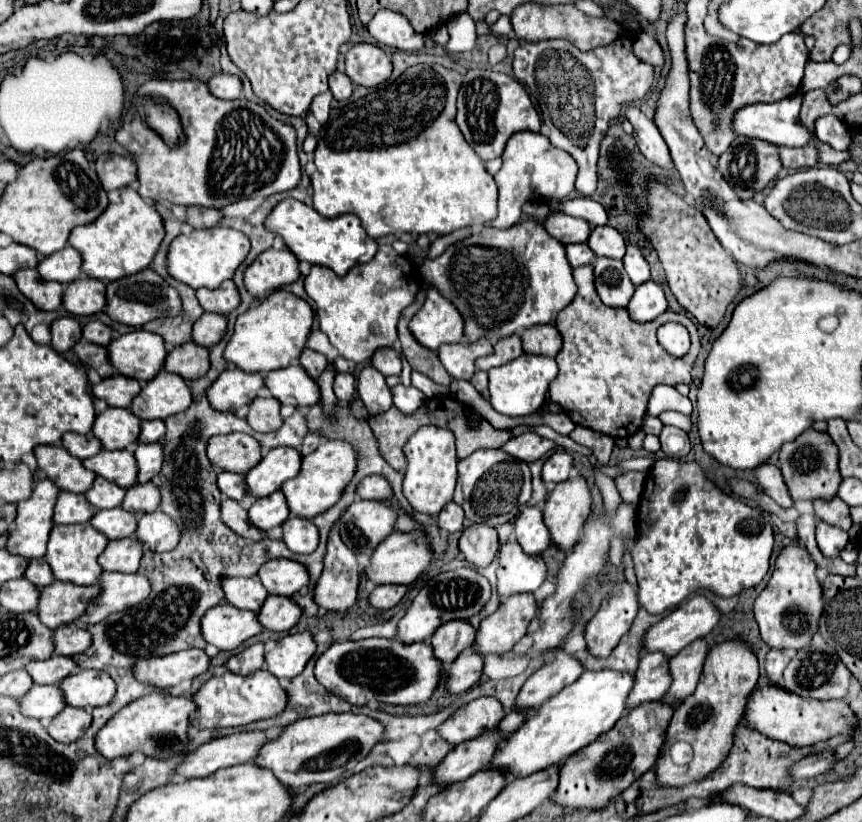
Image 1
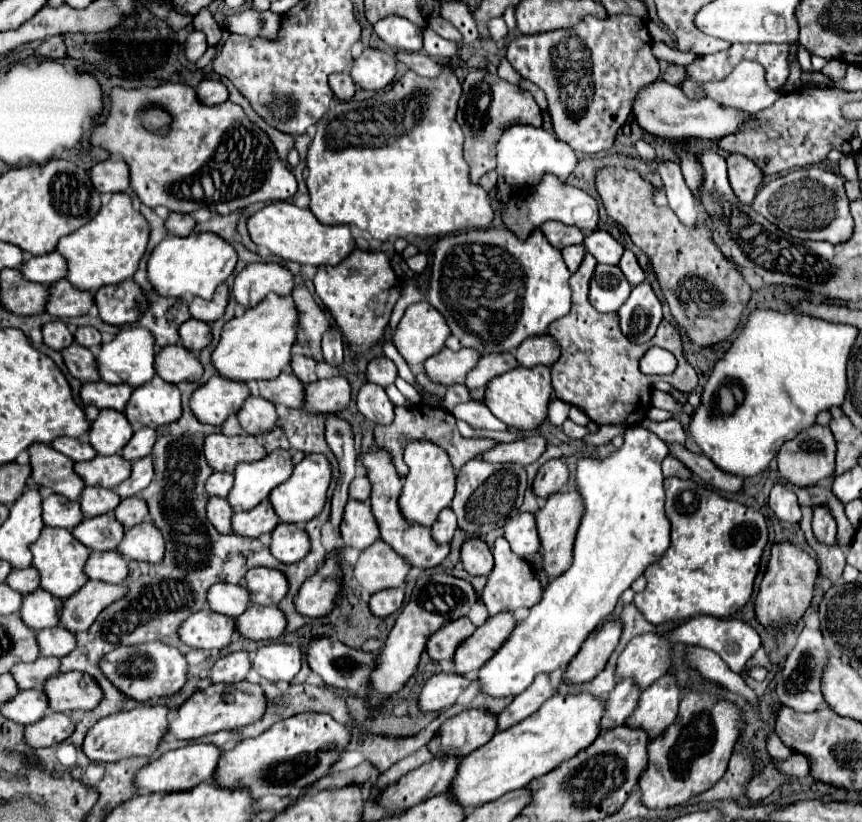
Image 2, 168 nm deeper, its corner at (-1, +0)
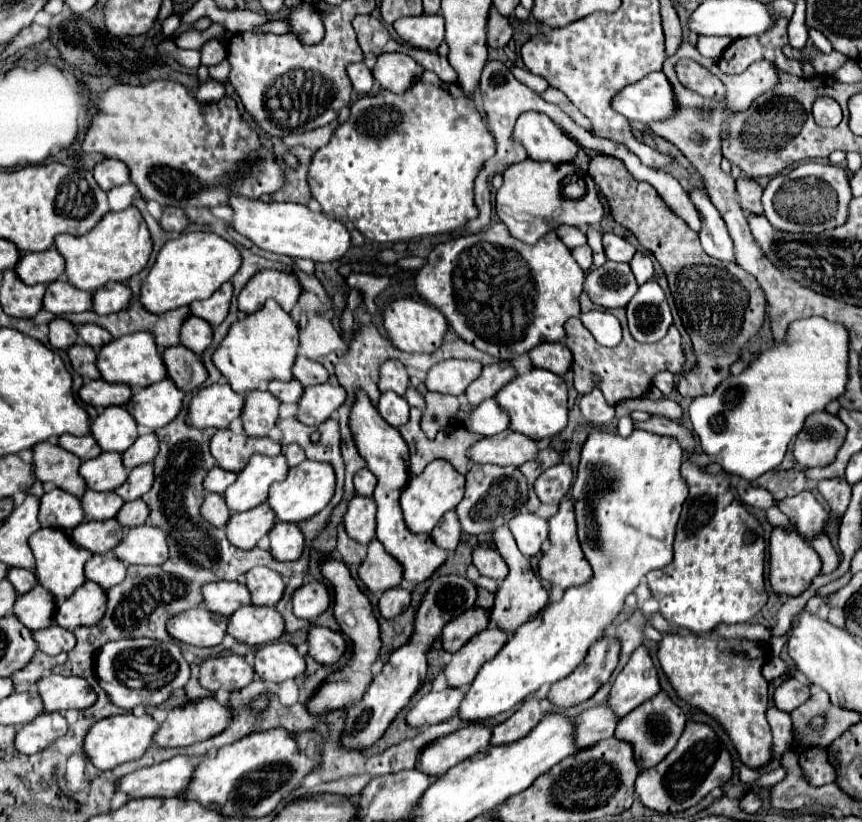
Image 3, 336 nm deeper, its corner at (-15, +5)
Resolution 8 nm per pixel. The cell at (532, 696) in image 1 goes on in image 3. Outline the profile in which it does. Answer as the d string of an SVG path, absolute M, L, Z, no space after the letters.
M534 693L530 699L526 699L520 705L520 709L510 719L506 719L500 725L496 725L492 729L490 745L512 743L512 741L518 741L524 735L528 735L536 727L536 723L542 719L542 715L544 715L544 711L540 707L540 701L542 701L542 697L538 693Z

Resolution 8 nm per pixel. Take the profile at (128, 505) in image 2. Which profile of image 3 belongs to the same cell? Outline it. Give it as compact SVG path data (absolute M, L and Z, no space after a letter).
M136 499L136 501L128 501L122 505L120 513L116 515L118 523L122 527L138 527L138 525L144 525L148 521L148 505L144 505L142 499Z

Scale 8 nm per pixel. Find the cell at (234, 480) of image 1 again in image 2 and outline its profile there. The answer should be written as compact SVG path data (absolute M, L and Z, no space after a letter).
M214 472L208 480L206 480L206 492L210 496L220 496L220 498L226 498L226 494L230 492L230 486L232 486L234 478L232 474L220 474L220 472Z

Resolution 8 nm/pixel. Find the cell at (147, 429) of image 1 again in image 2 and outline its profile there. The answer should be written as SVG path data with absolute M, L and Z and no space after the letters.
M140 428L132 434L130 442L122 448L122 458L128 460L128 462L134 462L138 458L144 458L152 452L152 446L154 446L154 434L156 430L154 428Z

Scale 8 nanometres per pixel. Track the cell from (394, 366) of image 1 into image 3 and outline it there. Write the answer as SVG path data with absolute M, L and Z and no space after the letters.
M386 361L380 367L380 379L378 379L378 389L384 391L394 391L398 395L404 395L408 387L408 373L406 367L400 361Z

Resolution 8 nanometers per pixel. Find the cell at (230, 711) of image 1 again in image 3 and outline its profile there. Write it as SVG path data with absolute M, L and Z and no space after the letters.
M214 697L188 701L182 707L168 711L166 721L154 735L160 747L184 747L222 733L232 721L232 709L218 703Z

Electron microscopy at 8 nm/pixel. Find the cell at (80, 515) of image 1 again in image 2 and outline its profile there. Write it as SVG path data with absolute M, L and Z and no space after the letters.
M50 494L46 500L42 500L44 526L72 530L82 520L84 518L82 518L82 512L78 510L78 502L72 502L68 498L58 496L58 494Z

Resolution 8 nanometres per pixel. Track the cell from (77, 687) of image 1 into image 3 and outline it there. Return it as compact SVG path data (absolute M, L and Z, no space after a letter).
M46 673L38 681L38 693L44 701L46 711L58 711L64 713L66 709L88 709L96 703L98 695L90 687L90 683L84 677L76 675L56 675L56 673Z

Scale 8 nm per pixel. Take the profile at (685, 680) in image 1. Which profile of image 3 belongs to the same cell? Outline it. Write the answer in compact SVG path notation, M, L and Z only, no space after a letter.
M660 691L654 699L648 699L638 709L628 713L618 723L614 735L616 735L616 739L632 743L634 755L638 759L638 765L642 769L646 769L646 767L658 765L676 747L676 741L680 739L680 735L684 731L684 725L686 725L684 711L670 699L670 695L666 691Z

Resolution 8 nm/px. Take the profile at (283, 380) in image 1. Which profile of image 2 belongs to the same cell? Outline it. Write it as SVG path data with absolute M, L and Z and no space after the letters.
M282 372L280 378L270 382L258 382L260 396L270 400L272 404L282 404L286 408L302 406L302 384L290 372Z

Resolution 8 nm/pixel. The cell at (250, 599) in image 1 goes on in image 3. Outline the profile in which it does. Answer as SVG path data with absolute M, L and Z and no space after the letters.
M214 581L206 583L202 587L204 603L212 613L230 617L236 609L250 603L250 593L246 585L240 585L236 581Z

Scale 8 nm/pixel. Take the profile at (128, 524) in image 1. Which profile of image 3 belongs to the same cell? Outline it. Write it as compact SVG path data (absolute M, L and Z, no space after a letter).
M112 519L112 521L84 521L72 531L72 541L84 549L90 549L92 553L106 553L114 549L122 537L124 527Z

